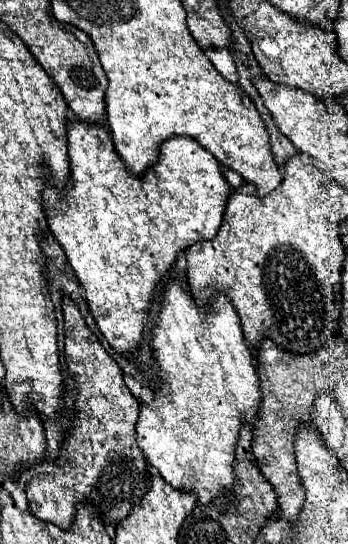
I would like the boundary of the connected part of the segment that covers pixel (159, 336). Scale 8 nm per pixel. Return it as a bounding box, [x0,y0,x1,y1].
[137,280,263,506]

